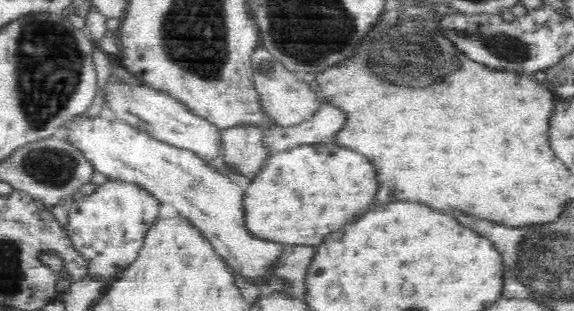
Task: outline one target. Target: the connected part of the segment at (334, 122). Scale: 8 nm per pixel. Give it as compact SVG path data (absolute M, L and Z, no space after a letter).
M321 99L321 108L310 120L293 127L277 126L272 131L265 132L265 144L272 152L332 140L332 135L342 128L346 112L330 104L330 101Z

